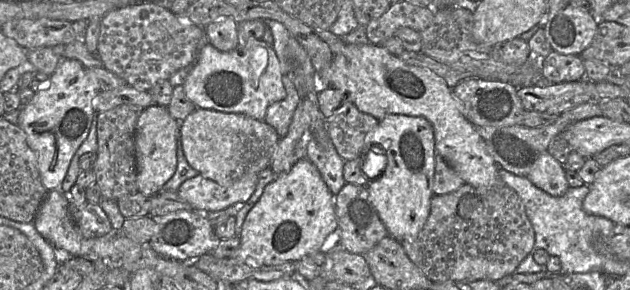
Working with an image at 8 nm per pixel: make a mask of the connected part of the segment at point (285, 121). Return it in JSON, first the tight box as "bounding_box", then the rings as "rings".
{"bounding_box":[264,75,301,139],"rings":[[[282,75],[282,84],[286,97],[271,105],[264,118],[264,121],[275,129],[280,139],[287,135],[294,112],[301,102],[297,88],[287,75]]]}

